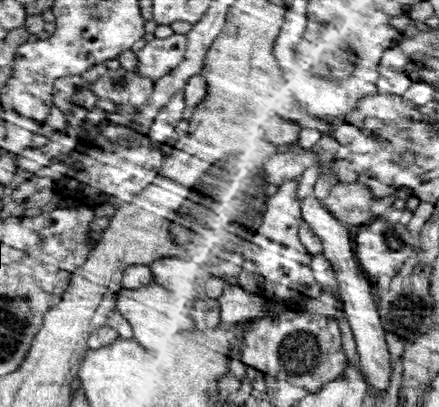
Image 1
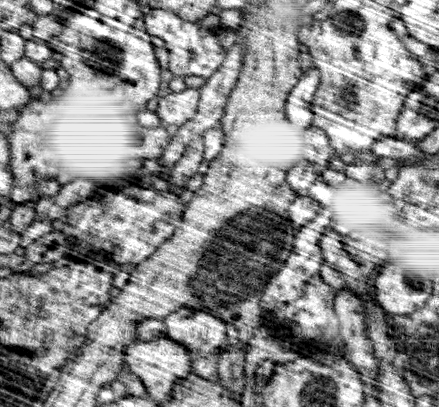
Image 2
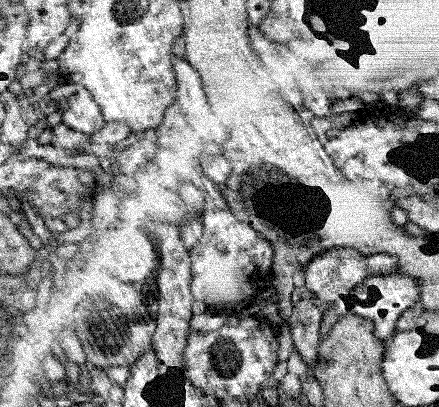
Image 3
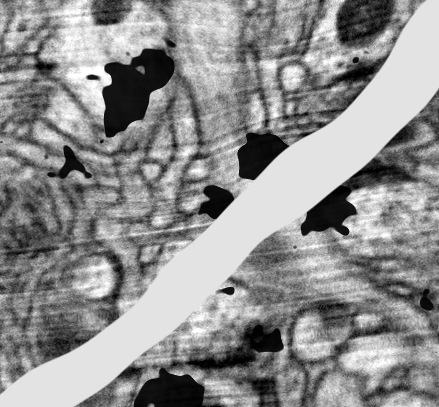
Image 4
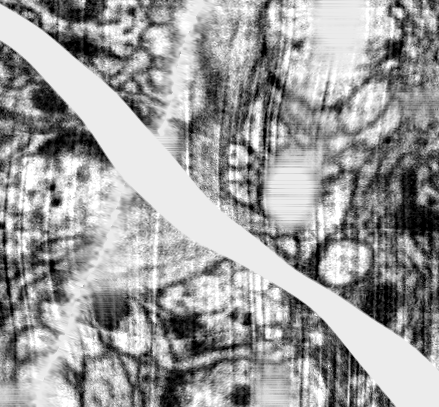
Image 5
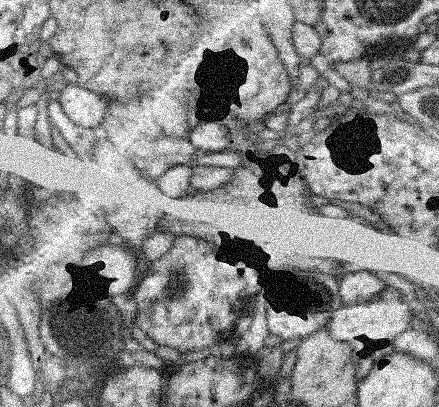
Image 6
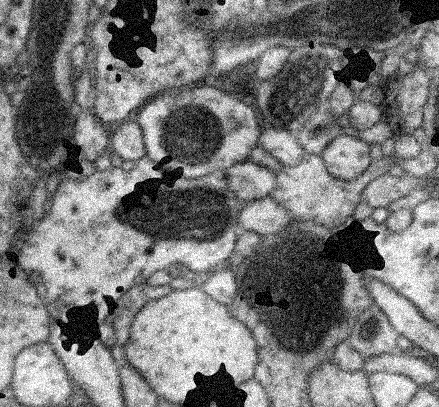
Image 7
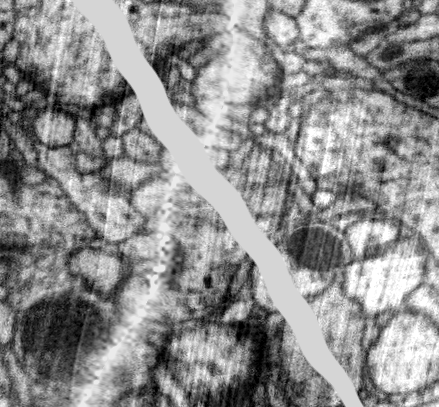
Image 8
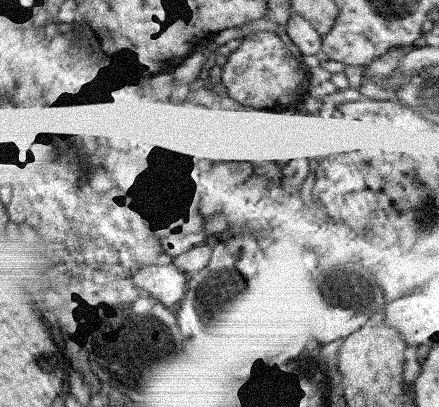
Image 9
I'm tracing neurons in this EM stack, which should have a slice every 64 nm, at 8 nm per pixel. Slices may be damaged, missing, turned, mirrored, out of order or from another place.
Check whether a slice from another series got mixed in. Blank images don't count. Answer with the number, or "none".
7

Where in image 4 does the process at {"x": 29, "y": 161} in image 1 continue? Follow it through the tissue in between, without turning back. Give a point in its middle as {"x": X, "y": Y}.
{"x": 437, "y": 171}

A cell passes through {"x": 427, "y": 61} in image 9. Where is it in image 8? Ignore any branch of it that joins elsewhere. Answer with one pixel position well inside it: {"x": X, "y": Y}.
{"x": 428, "y": 26}

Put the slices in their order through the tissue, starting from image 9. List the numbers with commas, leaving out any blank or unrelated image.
9, 8, 6, 5, 4, 3, 2, 1

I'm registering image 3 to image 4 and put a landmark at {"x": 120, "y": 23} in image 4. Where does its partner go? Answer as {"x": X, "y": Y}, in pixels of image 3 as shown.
{"x": 140, "y": 24}

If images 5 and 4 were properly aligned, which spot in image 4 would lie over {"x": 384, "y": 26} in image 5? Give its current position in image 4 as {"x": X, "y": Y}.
{"x": 57, "y": 47}

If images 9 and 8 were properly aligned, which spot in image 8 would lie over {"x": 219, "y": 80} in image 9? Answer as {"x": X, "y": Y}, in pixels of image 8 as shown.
{"x": 190, "y": 96}

